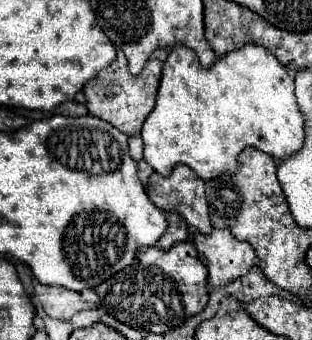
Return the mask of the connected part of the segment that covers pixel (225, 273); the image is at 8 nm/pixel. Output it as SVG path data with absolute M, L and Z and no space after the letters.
M228 227L212 229L210 235L194 233L194 245L200 261L208 267L208 283L212 287L226 285L248 273L256 265L256 253L250 243L238 241Z

